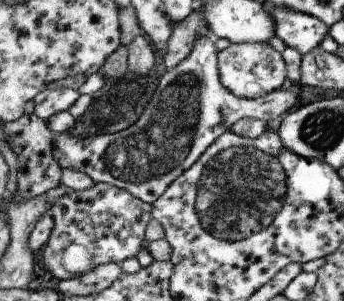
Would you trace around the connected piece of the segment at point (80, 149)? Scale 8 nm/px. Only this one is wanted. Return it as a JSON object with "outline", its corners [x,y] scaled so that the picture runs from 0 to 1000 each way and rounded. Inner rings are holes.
{"outline":[[[596,110],[549,189],[468,256],[439,342],[398,409],[340,445],[259,458],[218,455],[206,439],[163,449],[154,522],[180,561],[253,575],[276,608],[305,605],[451,678],[488,638],[503,601],[561,555],[613,482],[701,395],[808,399],[866,349],[866,316],[840,296],[747,329],[689,322],[642,276],[637,176],[625,123]]]}

